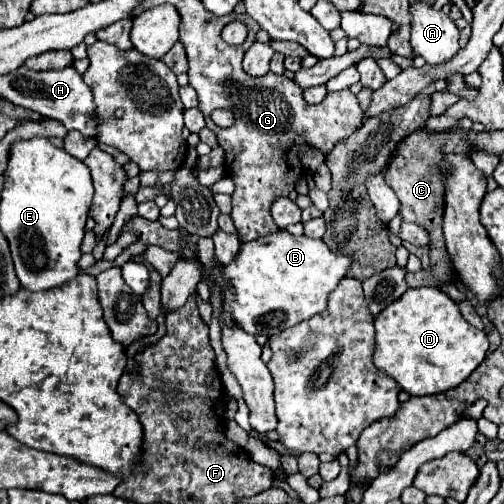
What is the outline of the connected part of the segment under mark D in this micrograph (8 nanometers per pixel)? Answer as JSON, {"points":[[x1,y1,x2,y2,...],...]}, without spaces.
{"points":[[408,288,402,298,384,308,376,318,376,346,372,362,410,396,446,392,462,384,486,358,488,338,470,326,454,300,438,288]]}

